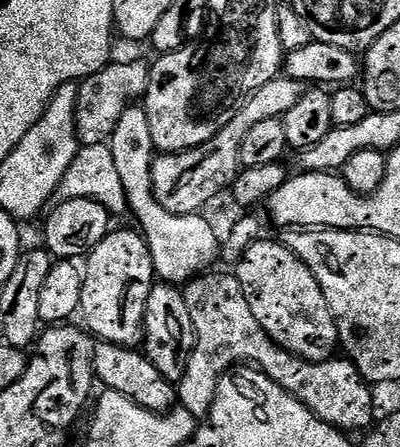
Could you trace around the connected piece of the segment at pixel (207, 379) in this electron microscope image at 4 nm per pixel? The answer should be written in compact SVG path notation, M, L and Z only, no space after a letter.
M205 271L183 286L186 308L190 311L190 320L194 322L196 342L190 355L190 367L186 367L186 375L176 385L179 408L190 411L190 415L198 419L207 418L218 391L218 383L228 370L255 367L299 399L311 413L318 415L318 419L336 429L371 430L374 425L374 389L364 380L358 367L347 359L307 361L274 343L274 339L262 331L262 323L254 319L254 311L250 311L250 303L246 303L246 295L242 295L235 272L216 272Z

